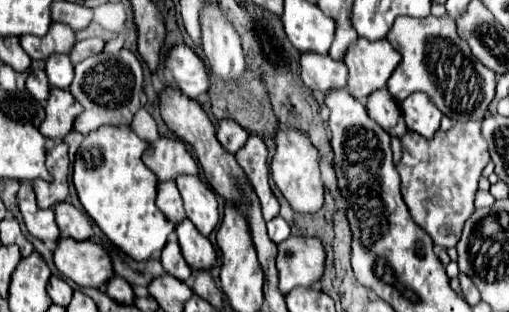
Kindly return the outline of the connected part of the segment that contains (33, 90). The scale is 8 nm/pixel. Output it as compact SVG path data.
M32 71L26 79L26 89L30 91L30 95L38 101L46 101L48 93L50 93L50 83L44 71Z

